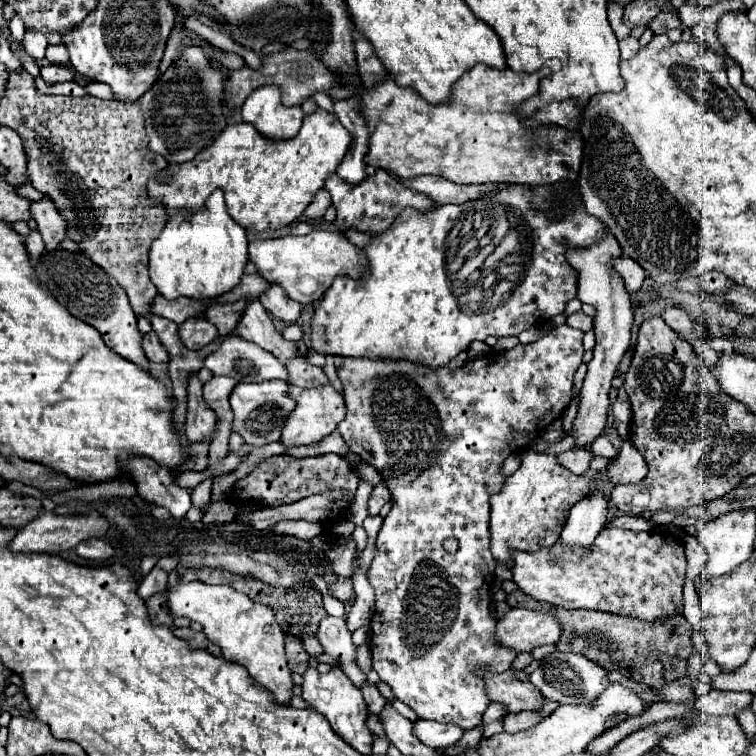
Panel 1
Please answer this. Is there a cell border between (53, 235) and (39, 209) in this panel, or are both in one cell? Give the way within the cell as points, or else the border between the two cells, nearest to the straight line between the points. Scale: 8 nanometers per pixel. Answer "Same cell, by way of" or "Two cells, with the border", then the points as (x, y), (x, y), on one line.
Same cell, by way of (43, 221)

